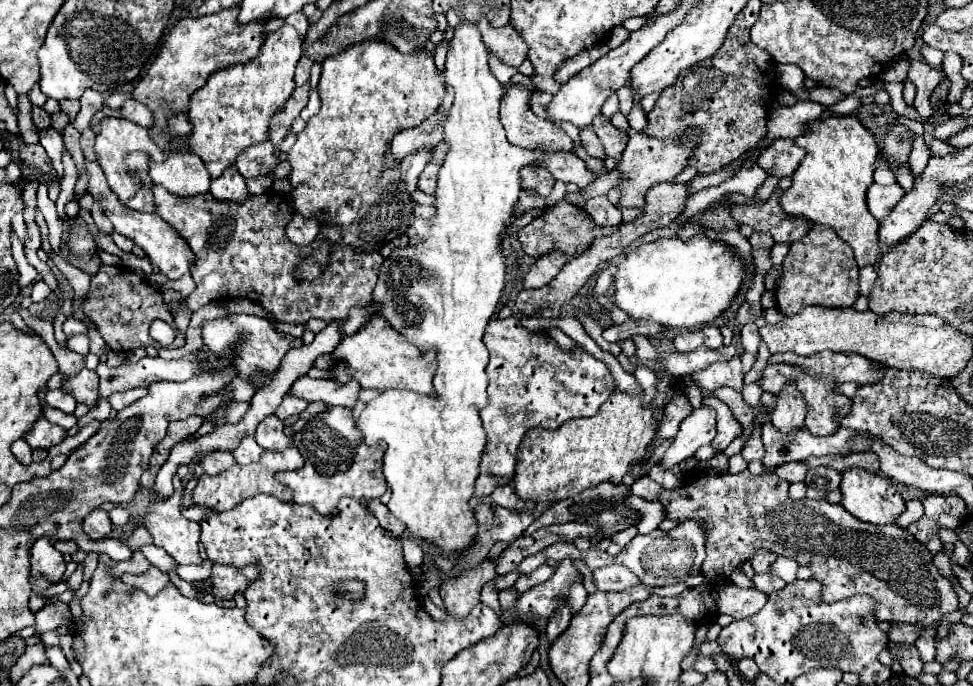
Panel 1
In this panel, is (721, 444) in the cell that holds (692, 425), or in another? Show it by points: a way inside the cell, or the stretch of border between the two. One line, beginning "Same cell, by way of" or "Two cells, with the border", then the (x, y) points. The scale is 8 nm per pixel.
Two cells, with the border (703, 404), (706, 407), (709, 407), (709, 410), (714, 410), (717, 413), (717, 433), (710, 444)

